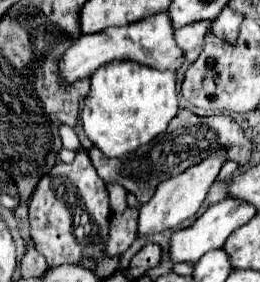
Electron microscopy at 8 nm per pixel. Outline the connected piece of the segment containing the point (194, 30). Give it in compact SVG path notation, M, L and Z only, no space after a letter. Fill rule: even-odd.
M195 21L195 23L185 25L185 27L175 31L177 47L185 53L187 63L193 63L199 57L201 45L203 45L203 37L211 29L211 25L213 25L211 21Z

